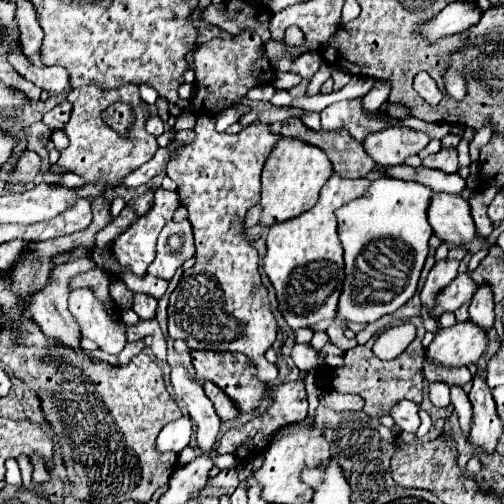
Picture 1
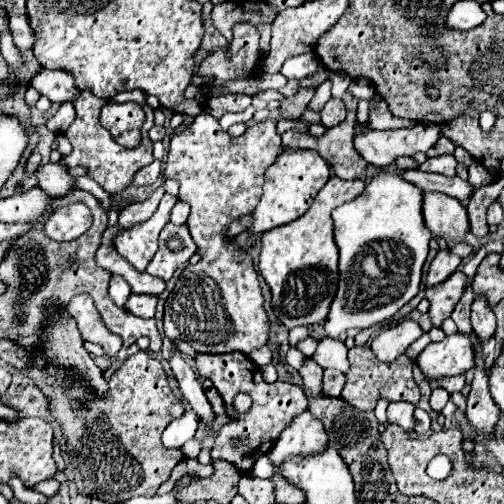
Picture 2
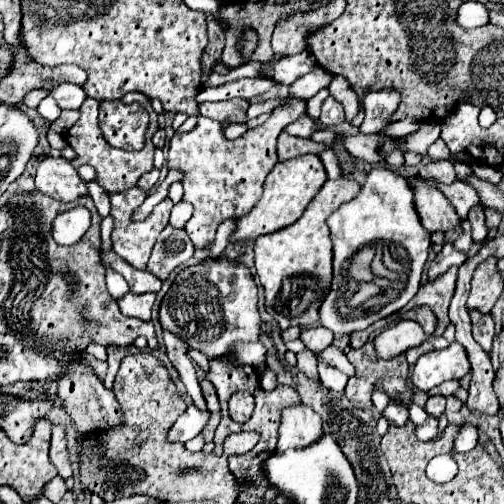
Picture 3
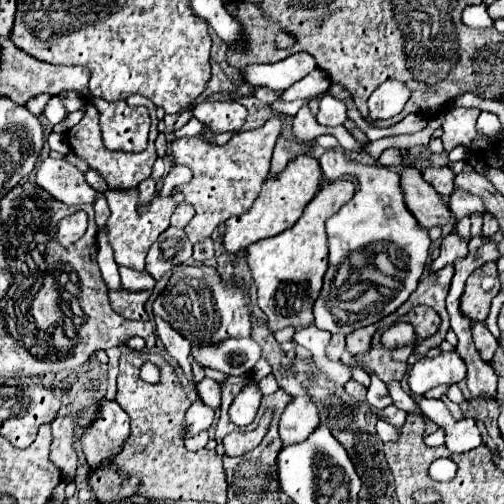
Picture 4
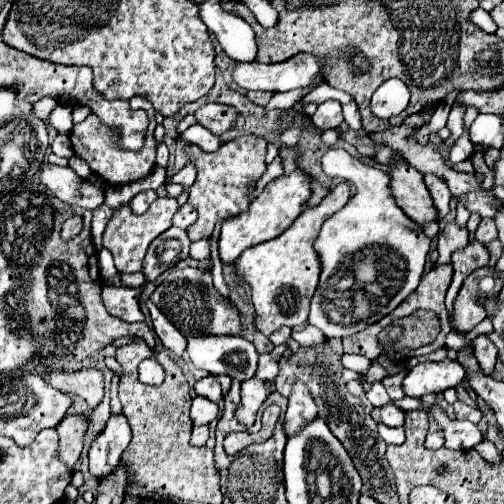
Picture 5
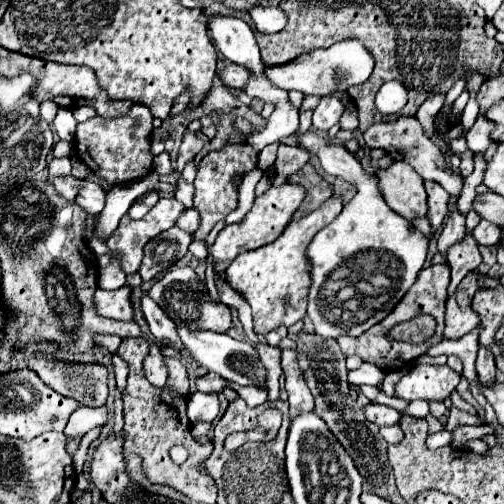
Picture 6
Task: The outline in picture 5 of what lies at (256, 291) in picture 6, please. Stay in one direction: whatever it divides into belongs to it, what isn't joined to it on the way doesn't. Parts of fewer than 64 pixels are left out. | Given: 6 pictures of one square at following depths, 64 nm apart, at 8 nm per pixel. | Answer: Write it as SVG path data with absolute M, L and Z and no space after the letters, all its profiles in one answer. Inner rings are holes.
M346 182L338 184L316 208L306 208L286 232L270 242L248 248L236 262L236 276L252 288L252 306L256 314L258 332L270 336L280 326L300 326L308 320L308 304L312 292L316 292L316 280L320 276L320 260L314 252L314 240L322 224L344 208L350 198L350 188Z

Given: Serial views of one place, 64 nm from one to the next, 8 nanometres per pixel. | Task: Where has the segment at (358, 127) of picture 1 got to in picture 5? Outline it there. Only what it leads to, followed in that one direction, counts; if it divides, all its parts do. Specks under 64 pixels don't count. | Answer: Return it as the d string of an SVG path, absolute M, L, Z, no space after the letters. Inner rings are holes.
M326 100L326 102L322 102L310 120L312 120L312 124L314 124L318 130L338 128L340 122L344 120L344 118L342 118L342 106L340 106L340 102L336 102L336 100Z

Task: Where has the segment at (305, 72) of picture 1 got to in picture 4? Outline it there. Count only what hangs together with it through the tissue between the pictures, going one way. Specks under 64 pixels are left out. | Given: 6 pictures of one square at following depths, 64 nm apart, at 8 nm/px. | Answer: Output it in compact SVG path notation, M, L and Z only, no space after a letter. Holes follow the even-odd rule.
M300 52L276 64L250 64L242 68L240 74L252 88L270 88L282 92L308 76L312 70L316 70L316 62L312 60L312 56Z

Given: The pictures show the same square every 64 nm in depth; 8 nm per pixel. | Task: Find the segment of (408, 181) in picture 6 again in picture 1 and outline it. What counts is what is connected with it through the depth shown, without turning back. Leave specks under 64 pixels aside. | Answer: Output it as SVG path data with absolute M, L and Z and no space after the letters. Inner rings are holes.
M434 192L428 204L428 222L434 234L452 246L464 246L476 236L468 202L456 194Z

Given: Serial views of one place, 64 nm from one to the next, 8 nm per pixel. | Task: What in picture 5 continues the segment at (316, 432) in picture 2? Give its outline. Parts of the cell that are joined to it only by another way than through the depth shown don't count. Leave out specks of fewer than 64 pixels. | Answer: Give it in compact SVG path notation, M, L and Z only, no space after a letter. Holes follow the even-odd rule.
M296 380L292 384L292 392L288 398L288 410L286 410L286 420L284 420L284 432L290 436L304 420L312 420L316 416L316 404L312 400L310 390L304 386L302 380Z

